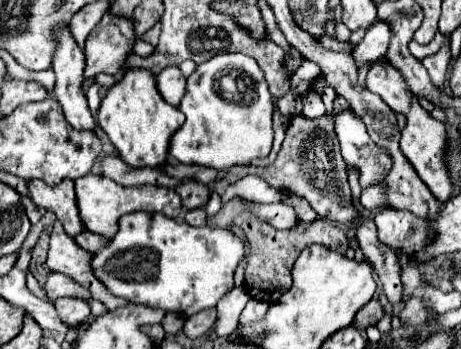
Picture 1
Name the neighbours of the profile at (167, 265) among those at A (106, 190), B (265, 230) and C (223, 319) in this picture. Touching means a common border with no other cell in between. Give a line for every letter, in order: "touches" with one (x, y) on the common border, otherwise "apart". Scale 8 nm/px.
A: touches (144, 211)
B: touches (217, 227)
C: touches (222, 296)

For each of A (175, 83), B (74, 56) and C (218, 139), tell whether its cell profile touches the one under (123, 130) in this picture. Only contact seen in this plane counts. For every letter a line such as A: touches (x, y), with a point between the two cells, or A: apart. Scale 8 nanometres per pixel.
A: touches (161, 95)
B: touches (96, 118)
C: touches (177, 129)

